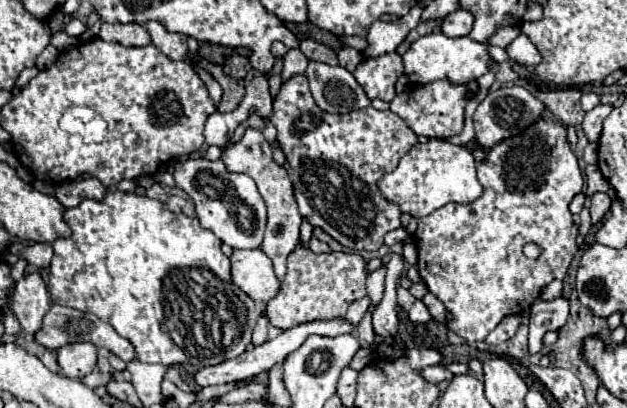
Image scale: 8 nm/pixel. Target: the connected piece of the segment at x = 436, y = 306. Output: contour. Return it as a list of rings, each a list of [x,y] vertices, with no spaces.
[[[426,294],[424,298],[422,298],[422,302],[426,304],[426,308],[430,310],[430,314],[432,314],[432,318],[438,318],[438,322],[444,322],[446,318],[448,318],[448,312],[446,312],[446,308],[444,308],[444,304],[434,296],[434,294]]]

